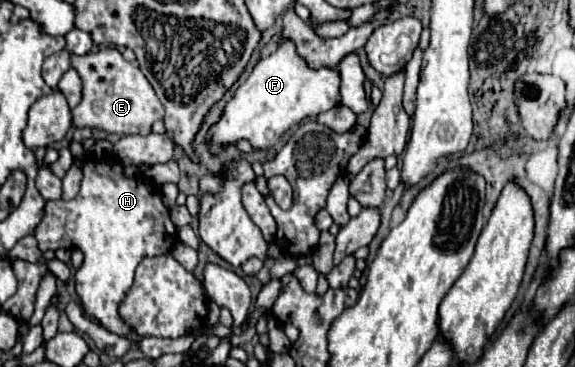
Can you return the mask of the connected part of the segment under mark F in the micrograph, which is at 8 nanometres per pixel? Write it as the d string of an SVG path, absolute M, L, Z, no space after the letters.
M291 41L281 43L269 57L261 59L253 73L249 75L249 79L235 91L233 99L225 103L221 119L209 127L207 131L207 149L211 155L217 155L221 151L221 147L237 143L241 139L249 139L251 147L255 151L267 151L271 149L287 129L291 129L293 125L301 123L303 119L311 119L317 117L323 111L329 111L333 107L337 107L341 101L339 95L339 71L335 69L309 69L309 65L305 65L305 61L301 61L301 57L297 57L297 51L293 49Z

